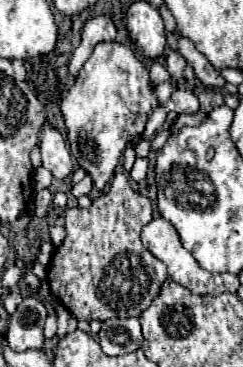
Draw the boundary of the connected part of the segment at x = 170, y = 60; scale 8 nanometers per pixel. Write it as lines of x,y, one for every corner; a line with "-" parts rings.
169,51
167,59
165,59
165,69
169,71
169,75
171,75
173,81
179,81
179,79
183,77
185,65
187,65
187,63
185,63
185,59
181,57
179,51

